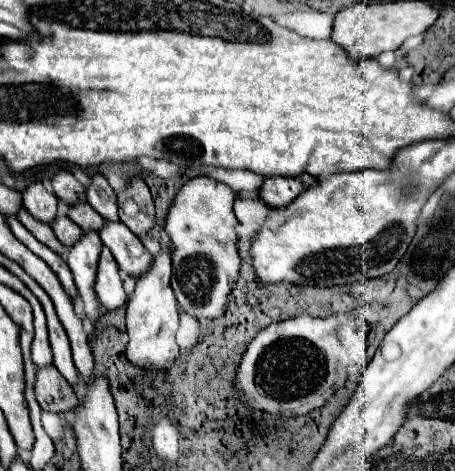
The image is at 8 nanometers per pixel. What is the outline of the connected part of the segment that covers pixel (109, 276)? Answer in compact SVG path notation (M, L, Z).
M104 248L100 256L98 276L96 276L96 294L106 310L116 310L124 306L128 300L122 288L122 280L118 276L118 264L112 258L112 252L108 252L108 248Z

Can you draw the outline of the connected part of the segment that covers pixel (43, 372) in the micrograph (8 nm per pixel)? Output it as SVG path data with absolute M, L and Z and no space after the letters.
M56 366L38 368L36 372L36 398L42 406L42 410L48 412L70 412L78 406L78 400L74 396L72 386L56 372Z

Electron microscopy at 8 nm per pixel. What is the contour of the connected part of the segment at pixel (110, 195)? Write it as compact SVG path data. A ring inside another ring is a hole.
M102 174L92 178L92 184L86 190L86 202L104 218L104 220L118 220L118 204L114 200L114 190L106 182Z

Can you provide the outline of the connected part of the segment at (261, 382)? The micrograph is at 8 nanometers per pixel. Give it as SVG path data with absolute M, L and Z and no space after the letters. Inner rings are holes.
M378 302L362 304L354 310L354 314L334 314L328 318L312 318L312 316L298 316L292 320L270 324L268 328L260 330L256 338L248 344L242 362L236 370L234 388L238 390L238 398L250 408L268 412L274 416L296 418L310 414L314 408L320 408L336 390L340 390L348 378L348 366L360 364L366 358L368 338L376 330L380 322L382 306Z

